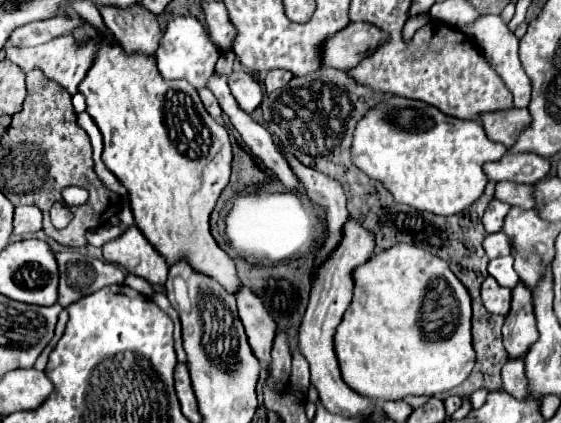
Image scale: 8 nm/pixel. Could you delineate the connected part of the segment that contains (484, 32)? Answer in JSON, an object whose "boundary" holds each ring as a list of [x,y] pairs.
{"boundary":[[[481,16],[477,22],[467,24],[467,26],[457,26],[463,34],[475,38],[475,42],[485,50],[485,54],[489,56],[493,68],[499,72],[499,76],[505,80],[507,88],[511,90],[513,98],[515,98],[515,106],[517,108],[527,108],[529,100],[531,100],[531,80],[525,74],[521,62],[519,62],[519,38],[509,30],[507,22],[501,16]]]}

